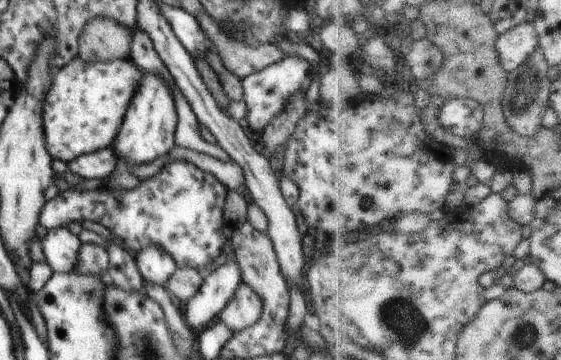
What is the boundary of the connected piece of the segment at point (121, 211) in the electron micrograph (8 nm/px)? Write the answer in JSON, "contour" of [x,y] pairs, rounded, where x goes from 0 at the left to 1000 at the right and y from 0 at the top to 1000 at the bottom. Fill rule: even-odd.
{"contour":[[[305,450],[237,525],[144,531],[127,522],[105,533],[98,553],[75,572],[68,622],[87,642],[116,631],[121,617],[160,611],[194,636],[232,697],[278,681],[310,717],[314,742],[365,750],[394,711],[410,658],[398,608],[403,533],[405,522],[385,492],[342,453]]]}

